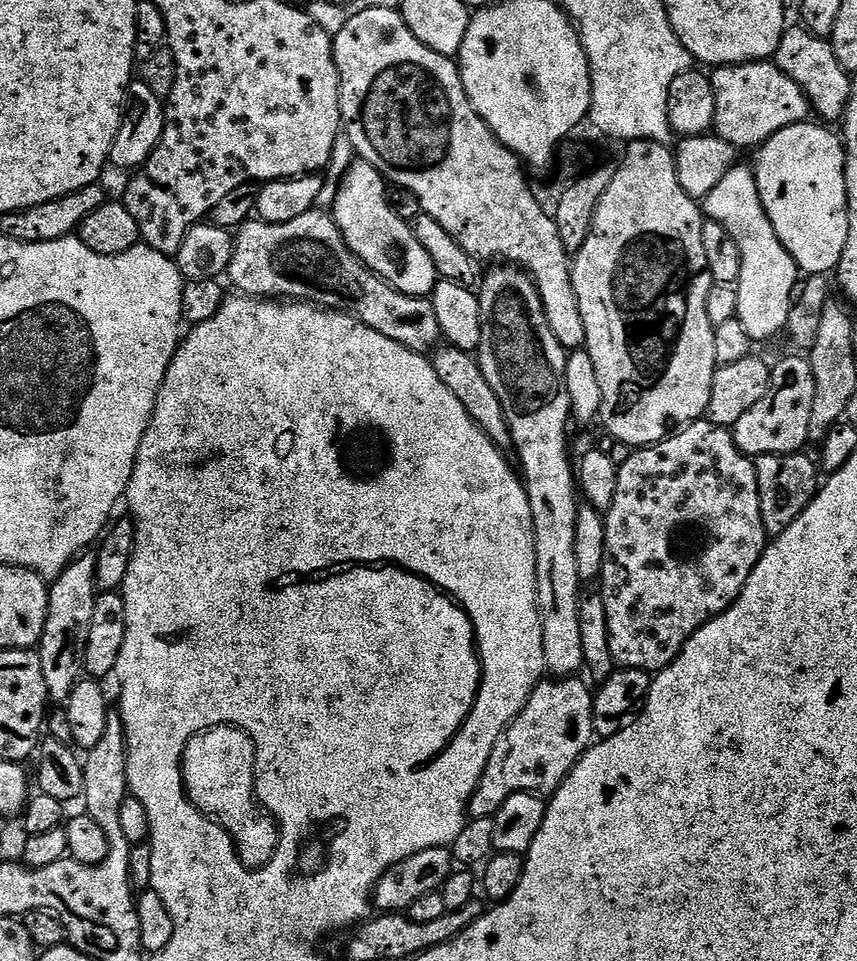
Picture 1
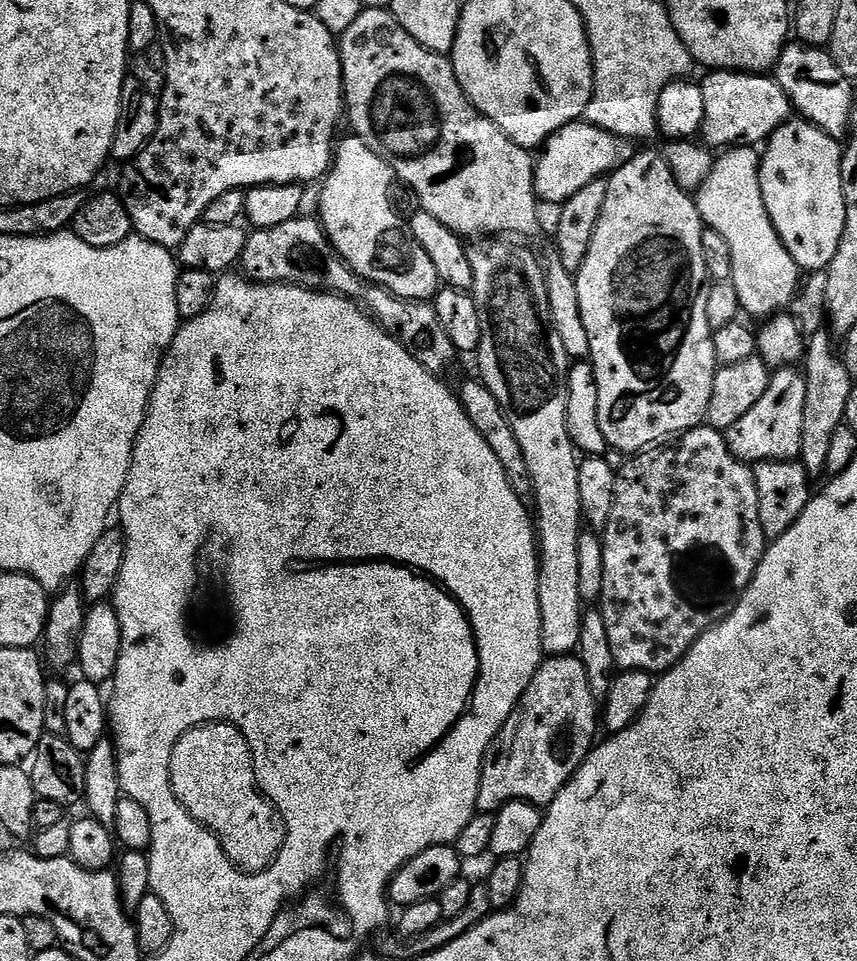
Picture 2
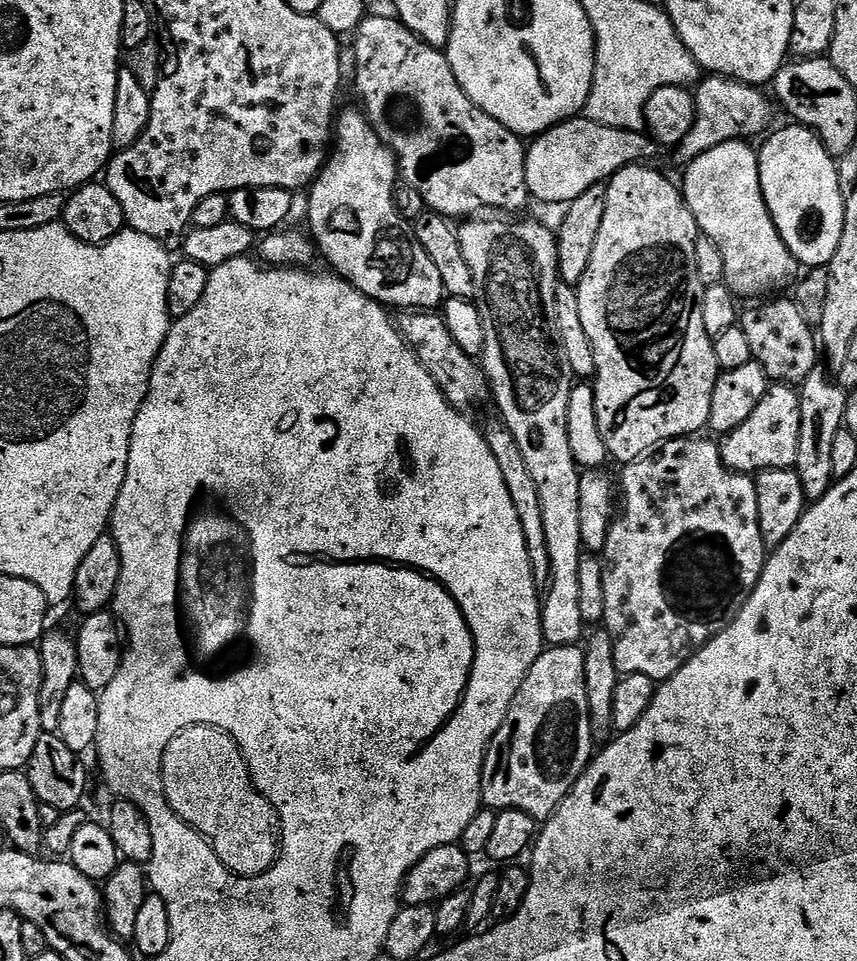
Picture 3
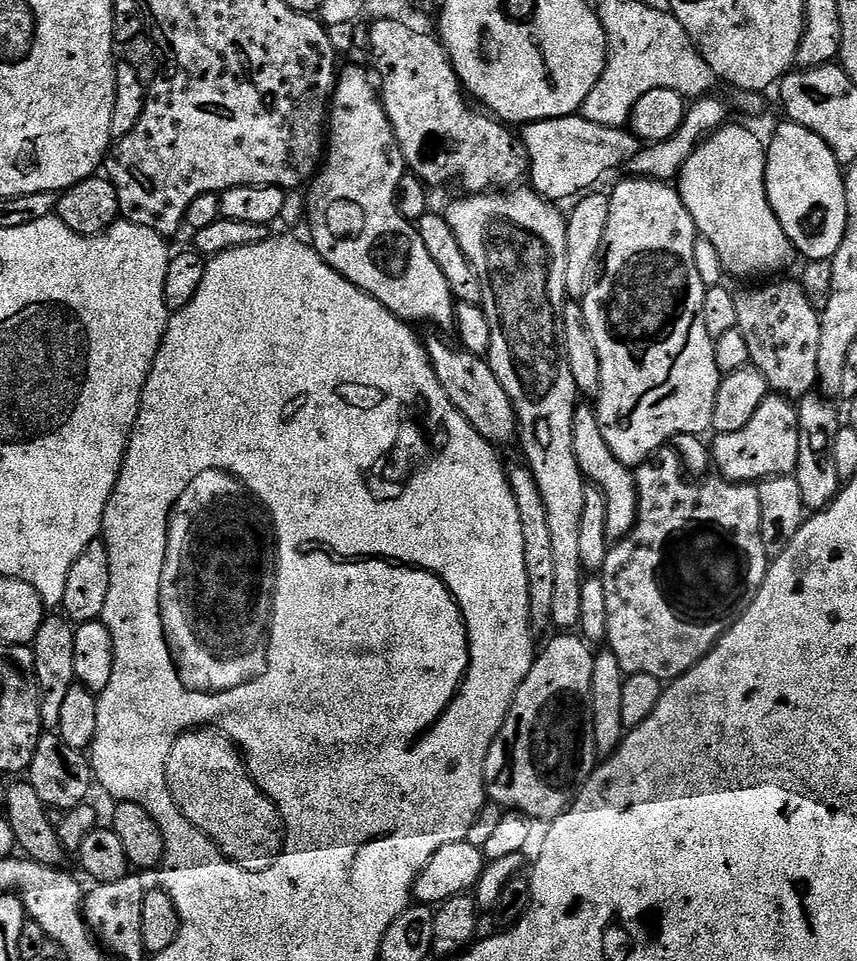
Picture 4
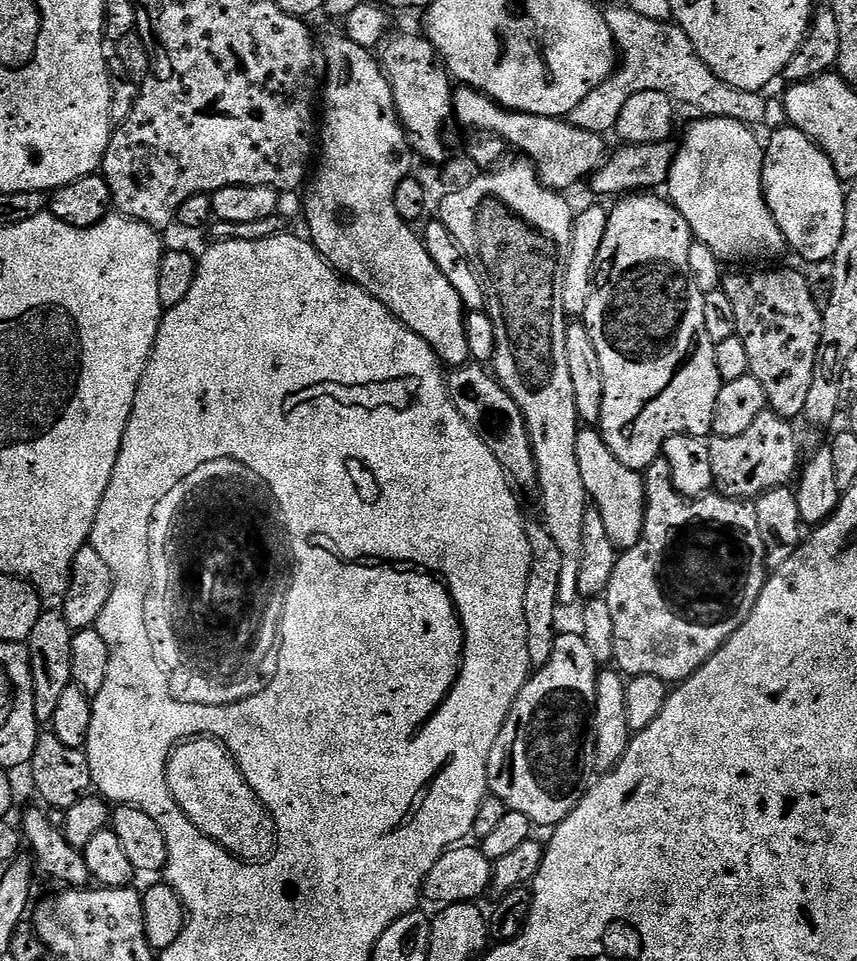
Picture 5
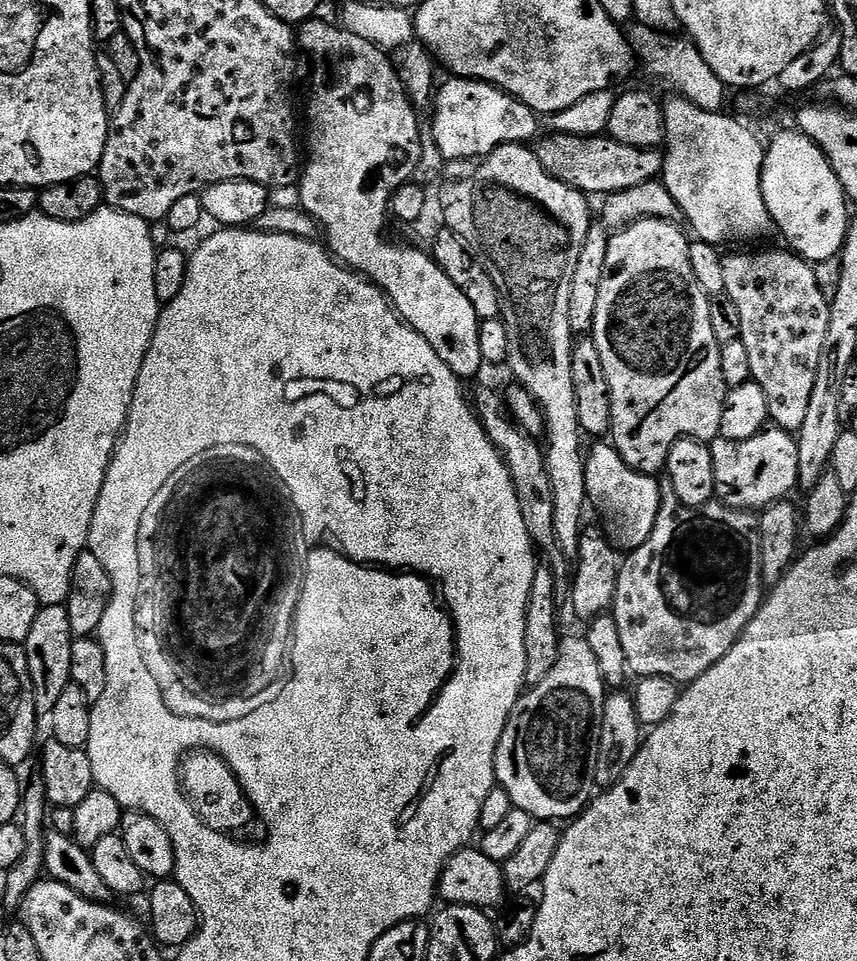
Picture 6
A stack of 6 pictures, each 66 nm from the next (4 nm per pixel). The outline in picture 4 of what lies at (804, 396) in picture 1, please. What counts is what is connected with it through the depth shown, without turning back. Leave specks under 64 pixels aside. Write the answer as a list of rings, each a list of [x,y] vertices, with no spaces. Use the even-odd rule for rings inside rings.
[[[770,394],[742,430],[734,430],[734,434],[716,434],[711,438],[715,471],[732,484],[756,484],[775,476],[791,476],[798,466],[797,405],[787,396]]]

